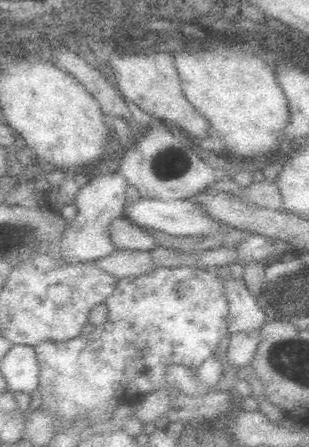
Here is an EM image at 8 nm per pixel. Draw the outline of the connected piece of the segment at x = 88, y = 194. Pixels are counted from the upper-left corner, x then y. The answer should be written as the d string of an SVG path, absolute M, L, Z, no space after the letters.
M116 172L103 173L98 177L94 176L90 183L83 183L75 197L77 214L68 224L59 241L60 259L64 259L66 263L74 263L74 261L96 262L96 259L103 259L112 254L116 248L110 238L110 227L117 217L125 213L128 186L126 178Z

